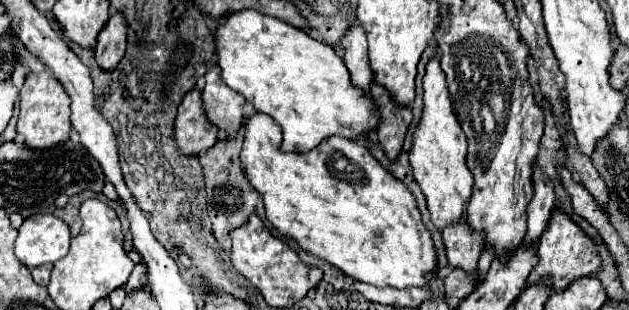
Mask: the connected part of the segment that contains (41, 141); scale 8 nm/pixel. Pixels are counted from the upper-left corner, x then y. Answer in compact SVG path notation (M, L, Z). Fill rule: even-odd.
M44 68L40 74L30 72L20 90L20 116L18 116L18 134L26 138L26 144L34 150L50 148L58 142L68 140L70 134L70 98L62 88L62 82L54 78L50 68Z

